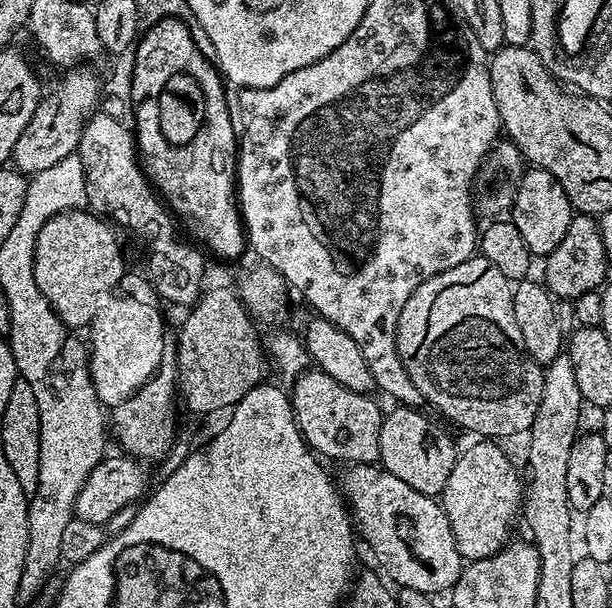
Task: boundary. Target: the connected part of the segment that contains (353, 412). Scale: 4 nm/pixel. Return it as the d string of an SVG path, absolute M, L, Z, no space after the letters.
M310 369L292 384L293 416L298 419L306 443L318 456L332 451L353 451L353 463L376 464L379 453L379 429L383 410L372 394L353 392L320 369Z

